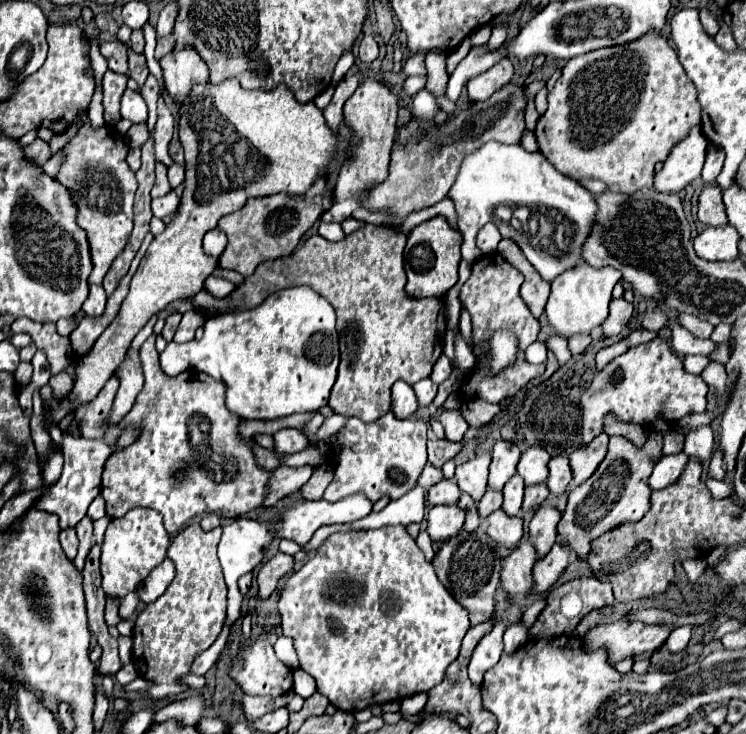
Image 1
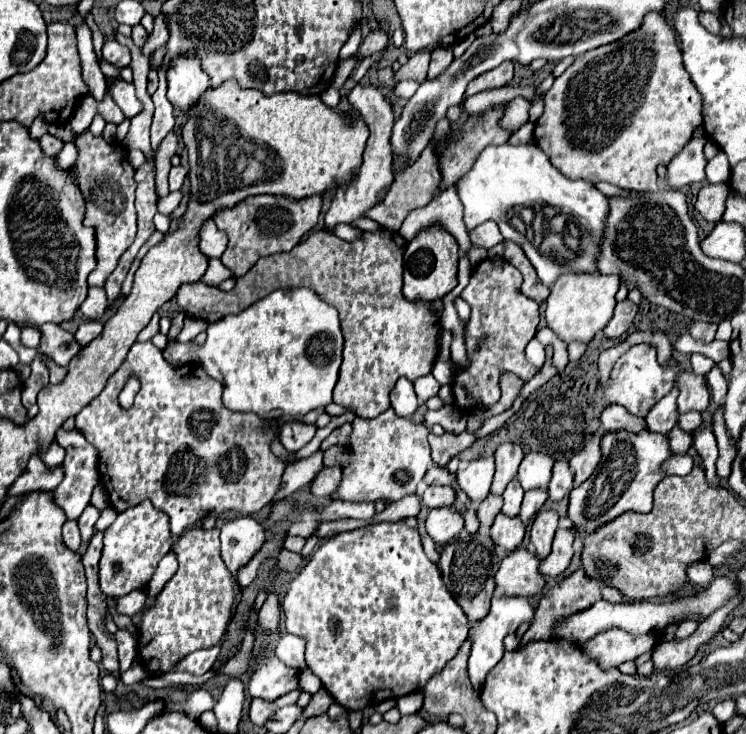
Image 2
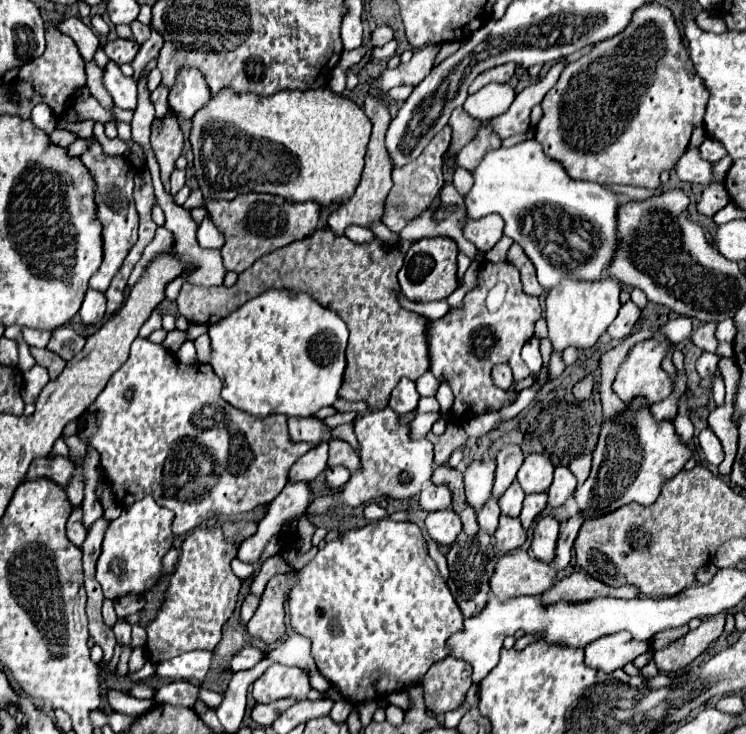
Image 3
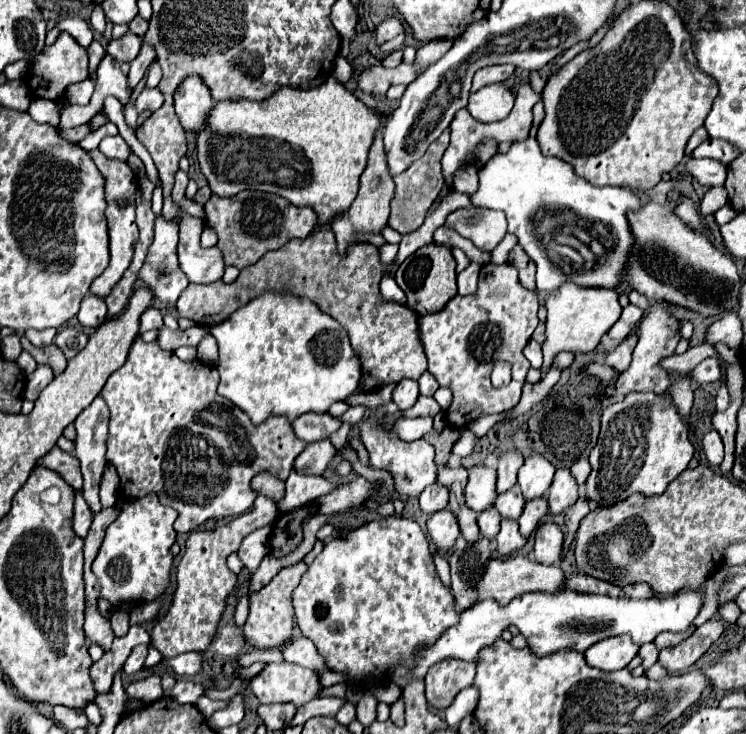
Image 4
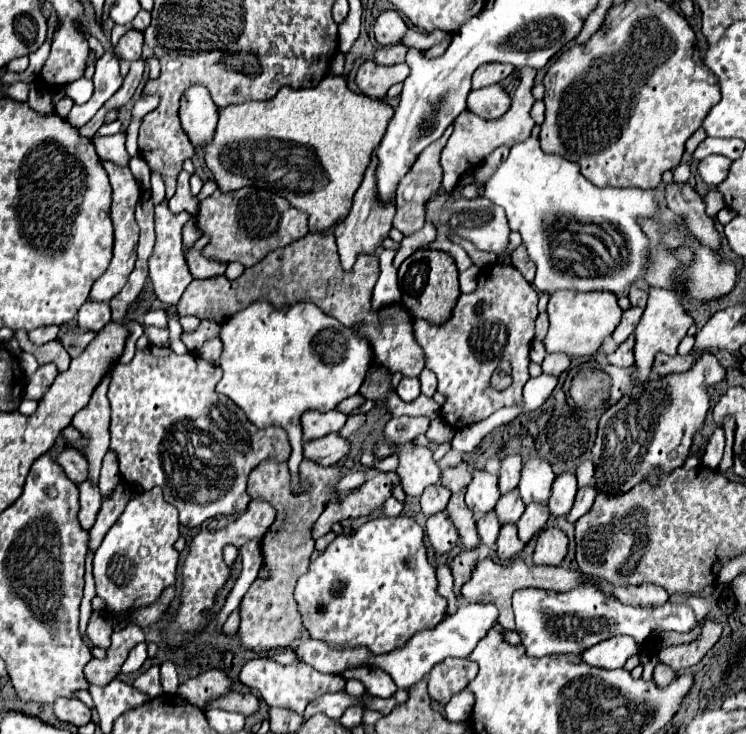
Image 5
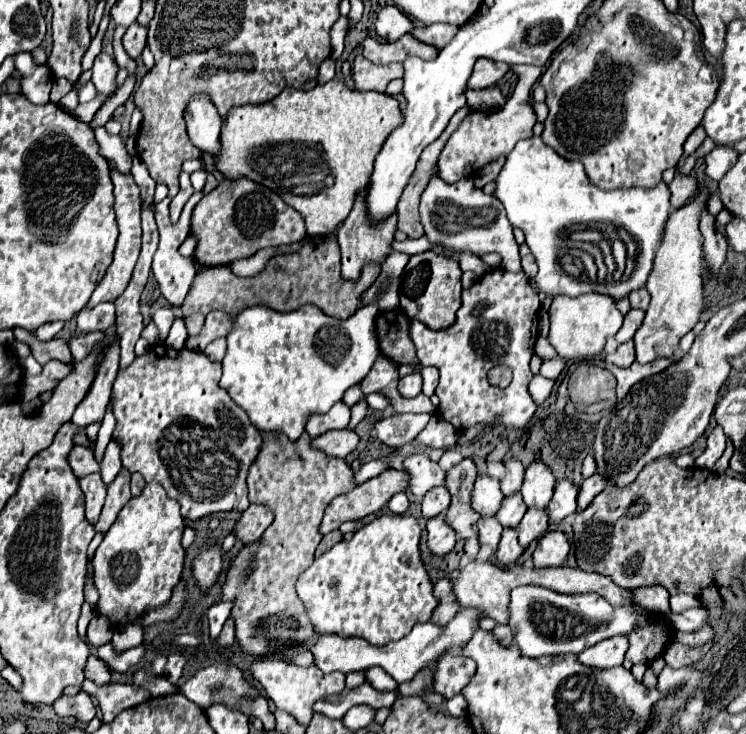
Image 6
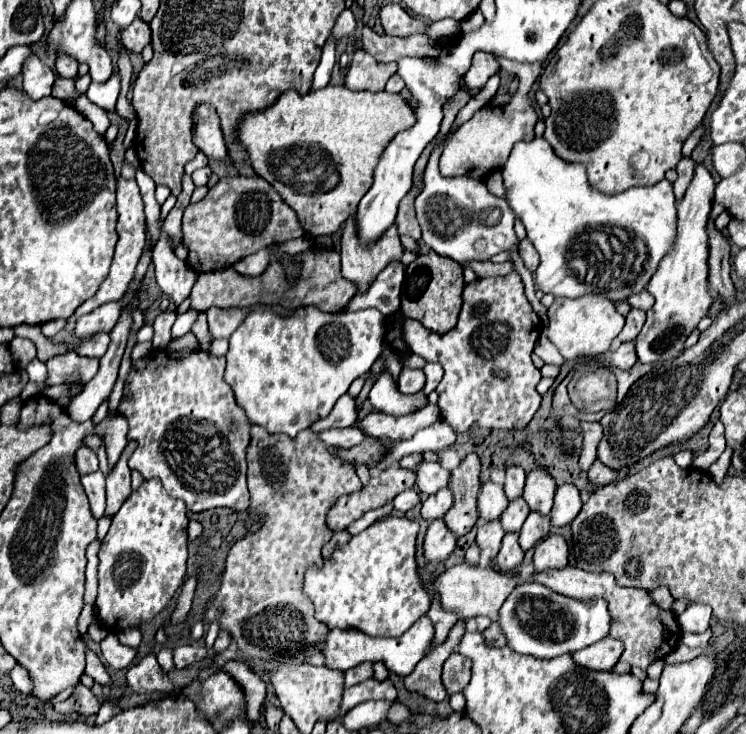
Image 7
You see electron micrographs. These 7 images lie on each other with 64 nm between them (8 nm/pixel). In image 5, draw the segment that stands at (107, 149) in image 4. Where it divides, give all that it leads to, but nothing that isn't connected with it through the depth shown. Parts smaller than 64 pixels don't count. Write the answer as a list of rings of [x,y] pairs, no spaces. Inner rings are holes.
[[[116,134],[116,136],[96,136],[94,138],[96,144],[96,152],[102,160],[110,160],[118,166],[128,166],[130,156],[124,148],[124,134]]]

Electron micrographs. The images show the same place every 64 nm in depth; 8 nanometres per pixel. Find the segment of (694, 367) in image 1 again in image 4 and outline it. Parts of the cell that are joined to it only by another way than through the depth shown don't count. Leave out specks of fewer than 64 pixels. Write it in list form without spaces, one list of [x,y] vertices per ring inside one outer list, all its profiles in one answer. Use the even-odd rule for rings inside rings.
[[[706,358],[702,360],[690,374],[688,374],[690,382],[696,382],[696,384],[710,384],[710,382],[718,382],[722,378],[722,372],[720,372],[720,364],[716,358]]]

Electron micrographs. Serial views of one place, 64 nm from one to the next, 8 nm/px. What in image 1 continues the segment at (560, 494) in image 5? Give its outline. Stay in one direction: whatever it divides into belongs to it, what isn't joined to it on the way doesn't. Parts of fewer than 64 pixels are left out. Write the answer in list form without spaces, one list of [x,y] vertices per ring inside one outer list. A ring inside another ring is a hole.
[[[556,456],[550,460],[548,464],[550,468],[550,476],[548,476],[548,490],[552,496],[560,496],[566,492],[570,480],[572,480],[572,470],[568,466],[568,458],[566,456]]]

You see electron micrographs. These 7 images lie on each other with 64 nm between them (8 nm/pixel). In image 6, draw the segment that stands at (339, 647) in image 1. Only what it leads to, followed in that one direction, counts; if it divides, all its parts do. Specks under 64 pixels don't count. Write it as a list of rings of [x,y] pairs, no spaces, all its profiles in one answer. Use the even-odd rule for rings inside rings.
[[[388,514],[360,528],[350,540],[342,540],[326,554],[314,560],[314,564],[298,578],[296,592],[304,602],[308,616],[318,634],[336,632],[340,636],[360,636],[370,644],[386,644],[406,636],[416,622],[430,620],[436,598],[432,594],[432,582],[420,560],[420,526],[414,516]]]

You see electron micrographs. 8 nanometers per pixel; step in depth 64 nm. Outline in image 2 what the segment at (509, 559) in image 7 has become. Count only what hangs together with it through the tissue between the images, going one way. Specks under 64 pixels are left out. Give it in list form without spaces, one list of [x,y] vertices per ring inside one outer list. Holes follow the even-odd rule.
[[[500,512],[500,516],[496,516],[496,520],[494,520],[494,526],[490,530],[490,536],[492,536],[494,544],[498,544],[504,550],[512,552],[524,540],[524,524],[520,522],[518,516],[516,518],[510,518],[510,516],[504,516]]]

